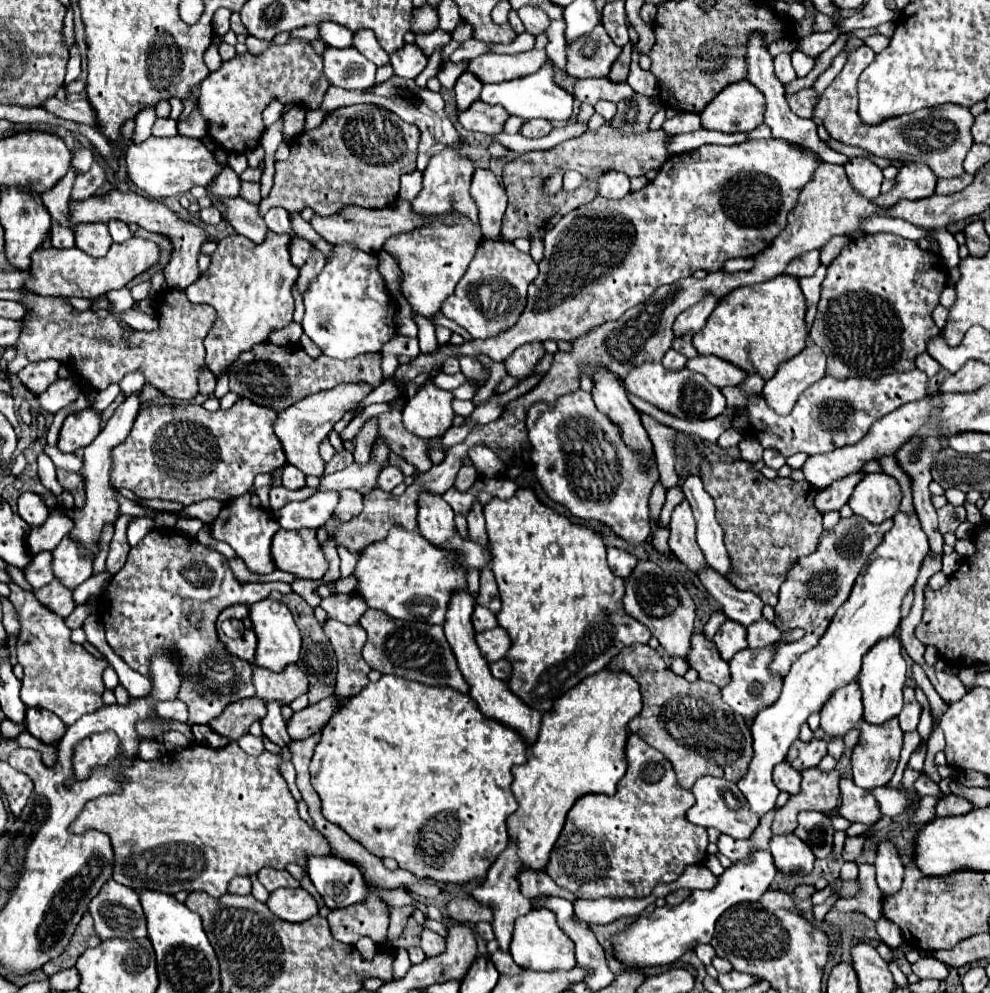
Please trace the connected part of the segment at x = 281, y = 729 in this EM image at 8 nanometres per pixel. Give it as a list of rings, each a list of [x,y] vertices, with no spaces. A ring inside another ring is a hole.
[[[268,704],[268,714],[262,720],[262,732],[270,742],[274,742],[278,746],[288,746],[290,744],[290,736],[286,732],[286,722],[282,720],[280,708],[282,708],[280,704],[278,706]]]

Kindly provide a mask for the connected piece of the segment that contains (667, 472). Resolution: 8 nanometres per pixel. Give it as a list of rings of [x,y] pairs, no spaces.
[[[640,412],[642,426],[646,428],[652,444],[654,444],[654,454],[660,470],[660,482],[668,490],[678,484],[678,474],[676,474],[676,430],[660,424],[652,416]]]

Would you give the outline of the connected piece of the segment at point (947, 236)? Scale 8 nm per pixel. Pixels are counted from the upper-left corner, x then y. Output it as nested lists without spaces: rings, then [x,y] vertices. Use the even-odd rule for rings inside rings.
[[[938,228],[934,230],[934,238],[938,240],[938,244],[942,246],[942,260],[948,268],[956,268],[960,264],[958,258],[958,242],[956,238],[946,230],[946,228]]]

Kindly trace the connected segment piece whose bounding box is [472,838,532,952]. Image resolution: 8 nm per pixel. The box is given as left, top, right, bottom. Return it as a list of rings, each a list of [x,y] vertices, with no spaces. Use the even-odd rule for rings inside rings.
[[[510,838],[508,840],[508,846],[506,850],[498,856],[498,860],[492,864],[490,872],[488,872],[488,878],[486,878],[486,884],[478,886],[472,896],[476,900],[480,900],[482,904],[490,906],[492,912],[494,912],[494,920],[492,920],[492,928],[494,928],[494,934],[496,934],[496,940],[500,942],[500,950],[502,952],[508,952],[508,946],[510,946],[510,934],[512,934],[512,928],[514,928],[514,920],[522,914],[528,914],[532,910],[532,902],[520,892],[520,882],[518,882],[518,874],[524,870],[526,866],[522,864],[522,860],[518,858],[518,846],[516,842]]]

